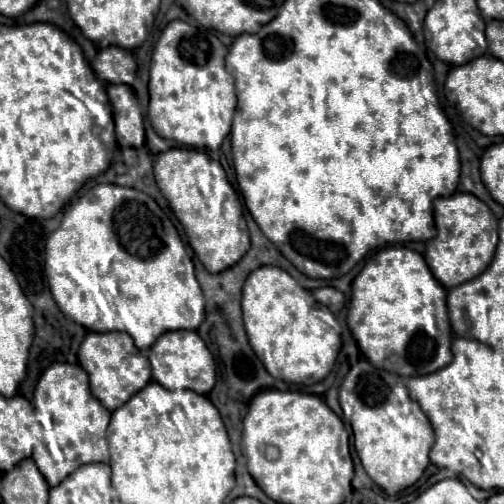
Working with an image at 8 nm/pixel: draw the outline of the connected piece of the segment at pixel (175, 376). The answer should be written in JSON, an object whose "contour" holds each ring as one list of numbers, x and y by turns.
{"contour":[[167,331,147,353,153,379,165,389,191,389,207,395,215,385,215,361,197,331]]}

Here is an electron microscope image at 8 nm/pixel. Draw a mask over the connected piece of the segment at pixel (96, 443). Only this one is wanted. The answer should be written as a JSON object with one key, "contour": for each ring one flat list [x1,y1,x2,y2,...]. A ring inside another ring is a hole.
{"contour":[[53,363,35,385,33,409,35,409,35,417,37,417,37,421,41,421,41,427,45,433,45,439,37,439,33,445,33,461,39,465,39,471,47,477,49,485,57,485,71,471,79,469,79,465,97,463,97,461,111,464,106,431,109,417,111,420,113,411,107,411,101,405,101,401,91,395,89,377,81,365],[51,437,55,437,57,441,55,439,51,441]]}

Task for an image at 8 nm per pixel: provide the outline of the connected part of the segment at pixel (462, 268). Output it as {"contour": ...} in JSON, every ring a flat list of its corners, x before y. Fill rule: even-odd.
{"contour":[[455,193,451,197,435,199,435,239,427,241,425,261,435,279,451,289,465,281,471,281,487,269,497,247,497,219,489,207,471,193]]}

